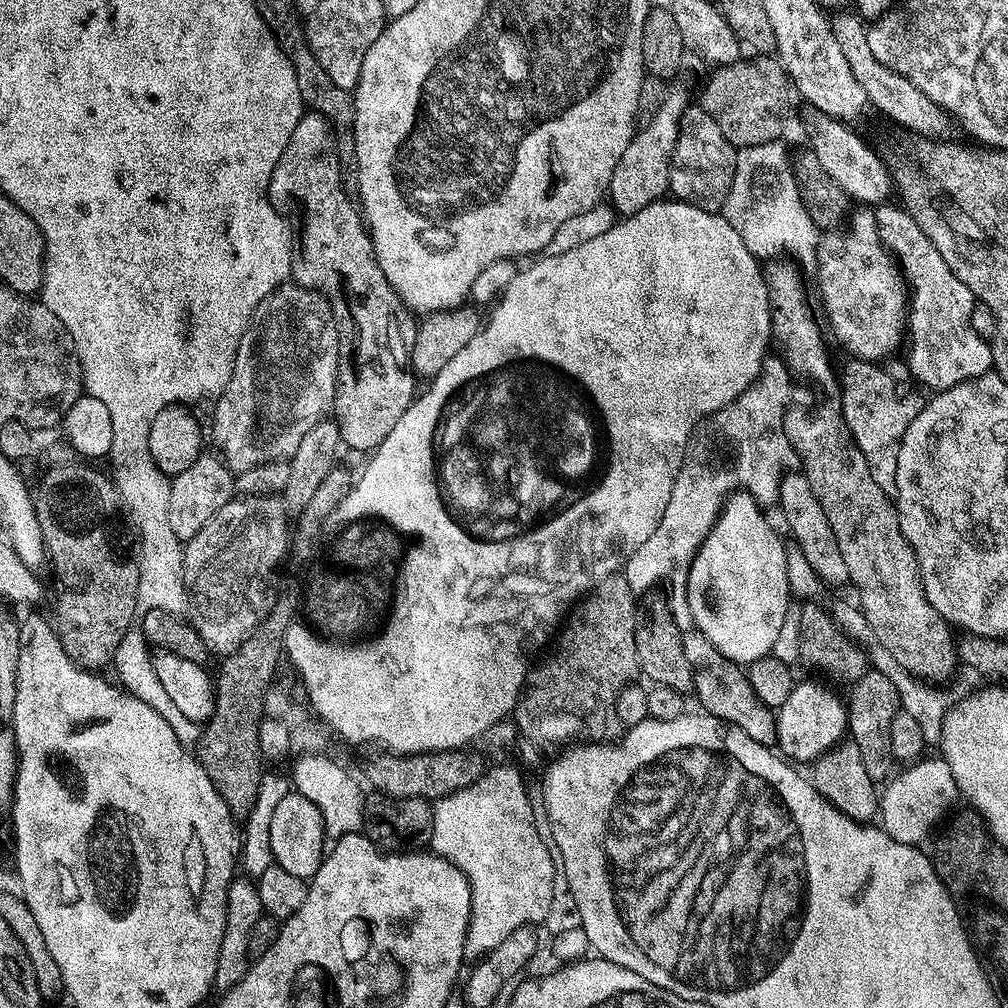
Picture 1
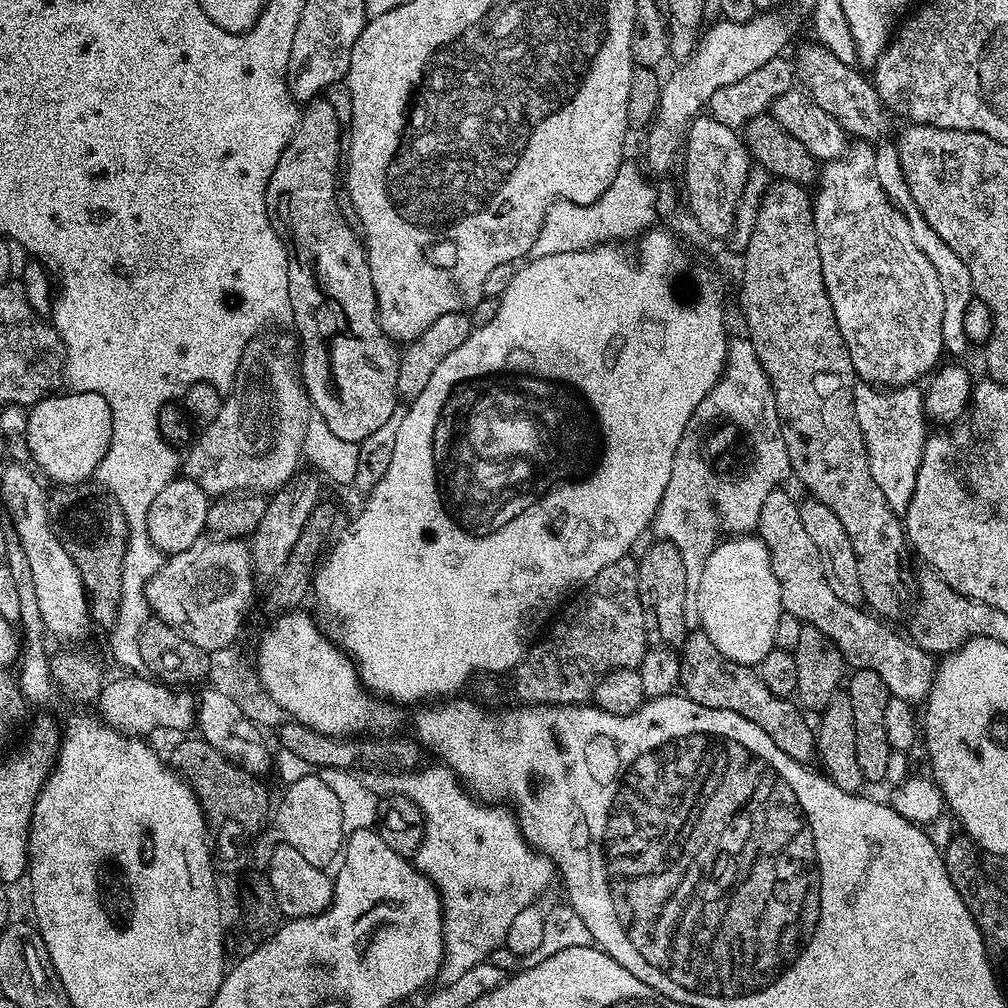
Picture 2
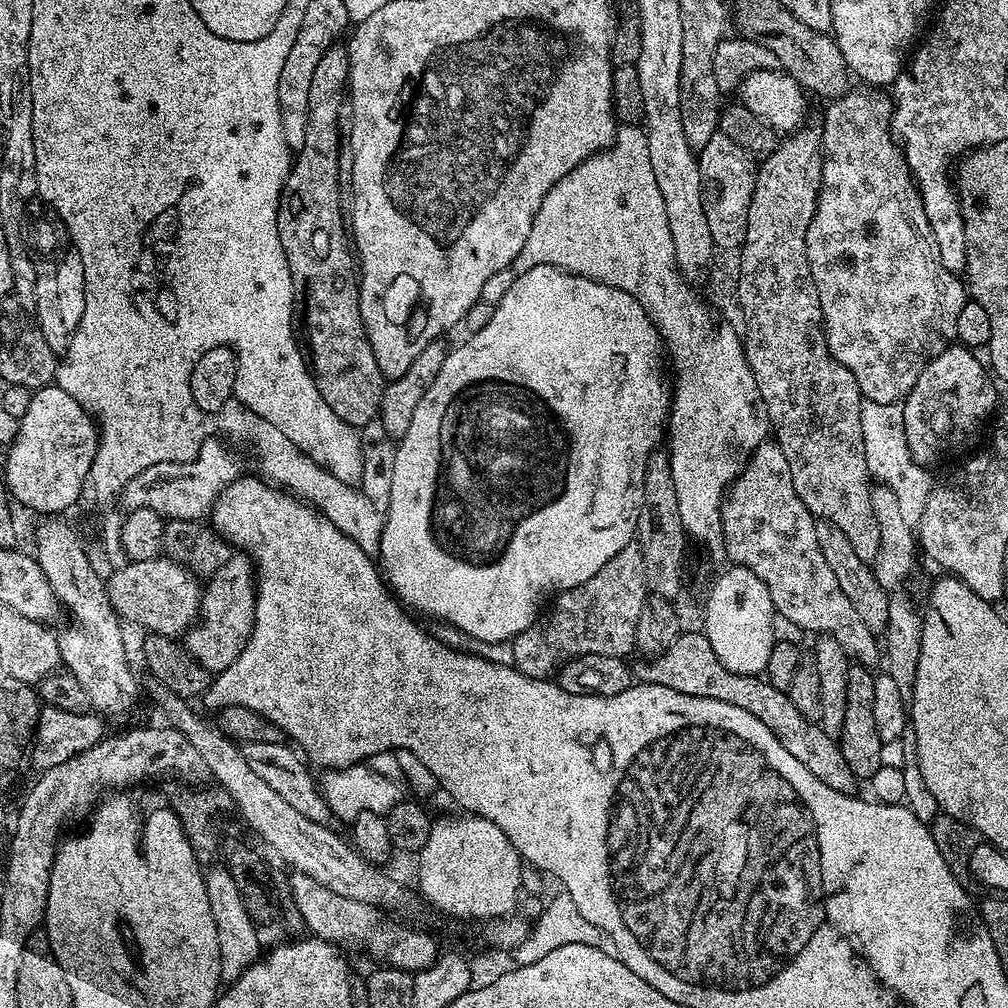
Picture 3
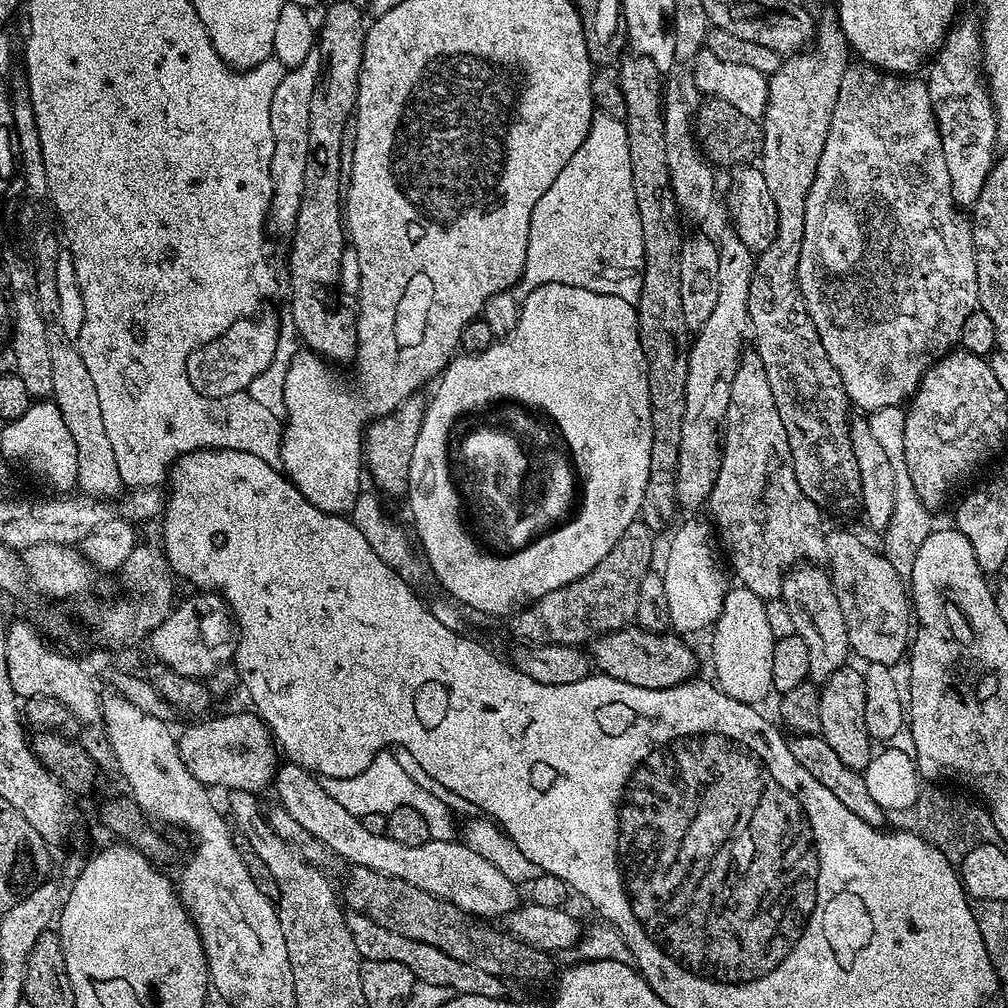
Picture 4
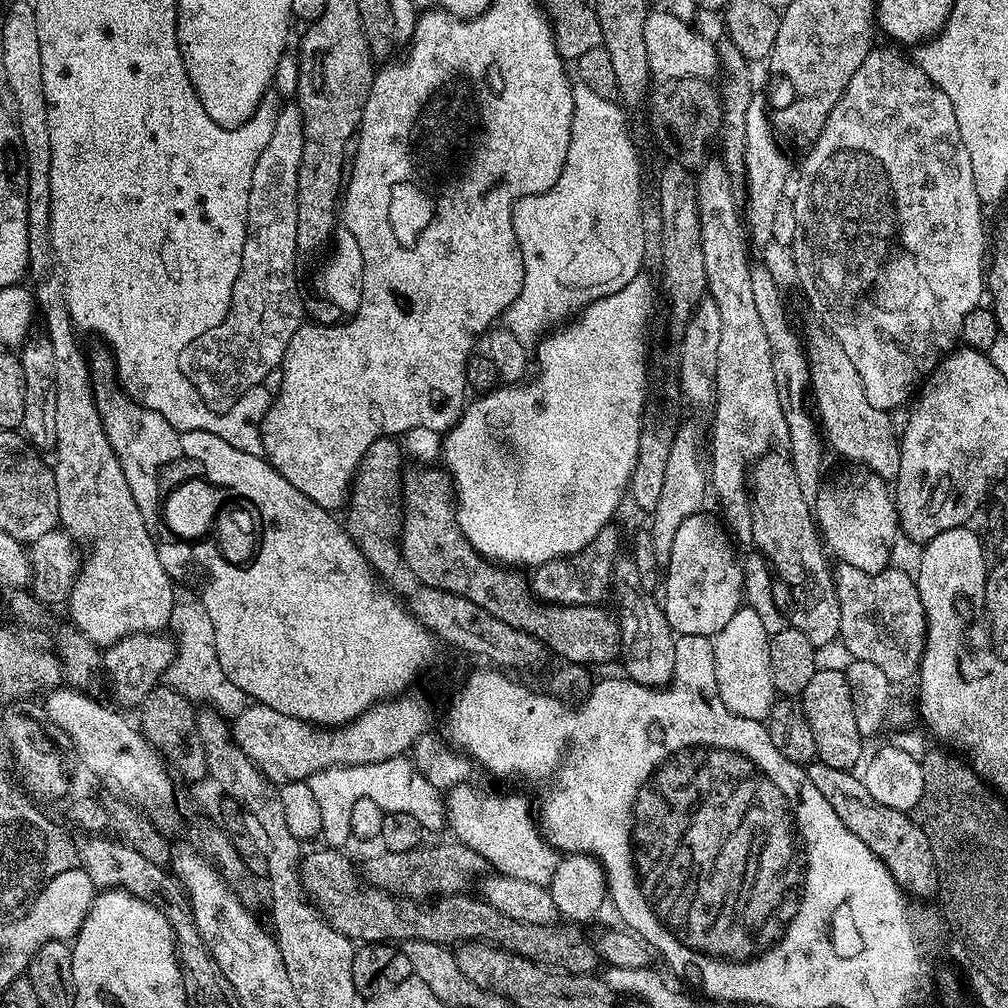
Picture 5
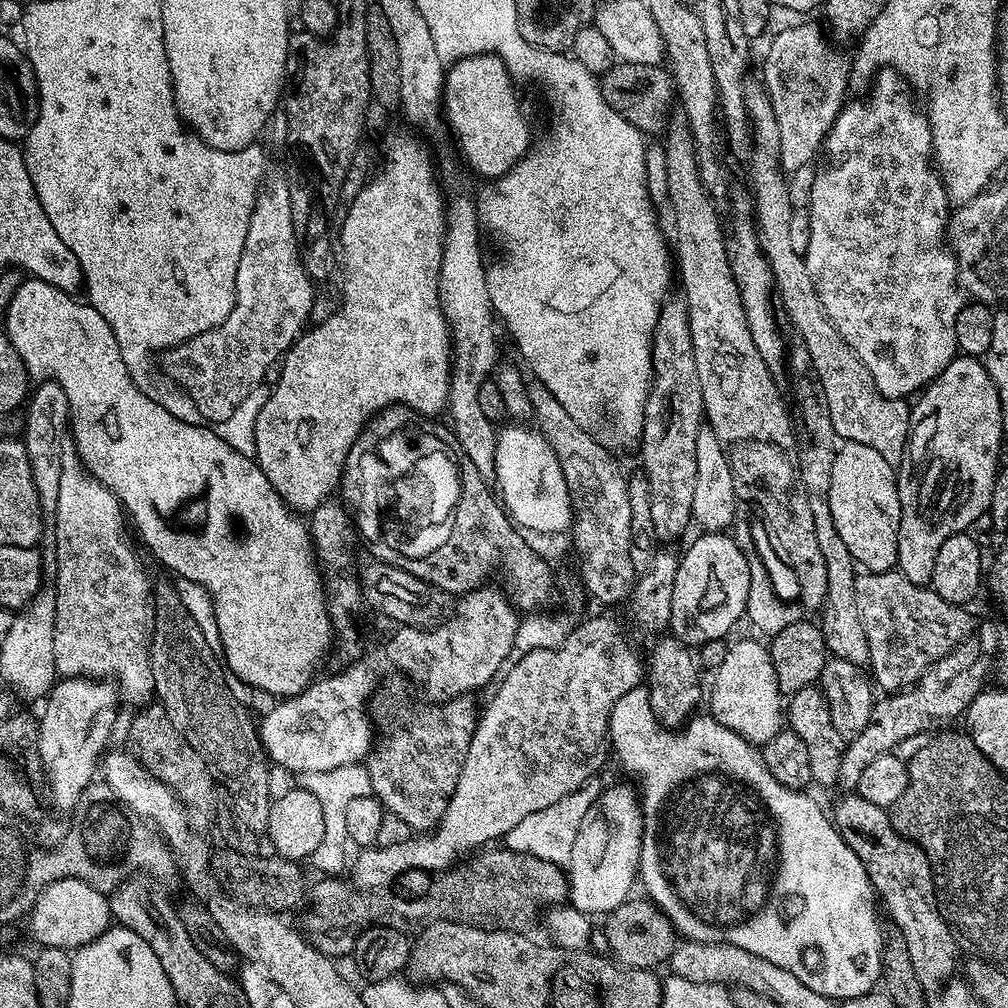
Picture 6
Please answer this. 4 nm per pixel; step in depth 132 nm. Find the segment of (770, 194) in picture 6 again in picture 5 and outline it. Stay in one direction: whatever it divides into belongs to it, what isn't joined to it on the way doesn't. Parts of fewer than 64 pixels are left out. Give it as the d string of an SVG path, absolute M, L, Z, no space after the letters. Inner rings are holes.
M817 326L809 330L808 340L806 336L806 359L810 371L810 392L827 447L853 460L853 465L863 466L887 482L895 481L900 465L897 429L893 428L889 413L866 402L864 383L858 370L854 370L854 362L850 362L846 350L842 350L827 328Z

